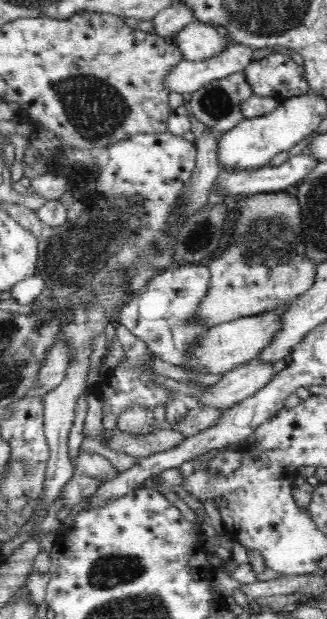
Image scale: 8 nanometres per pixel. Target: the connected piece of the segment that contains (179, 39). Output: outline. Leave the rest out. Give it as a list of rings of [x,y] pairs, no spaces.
[[[197,20],[177,32],[172,40],[190,62],[208,62],[232,43],[228,34],[220,34],[215,27]]]

